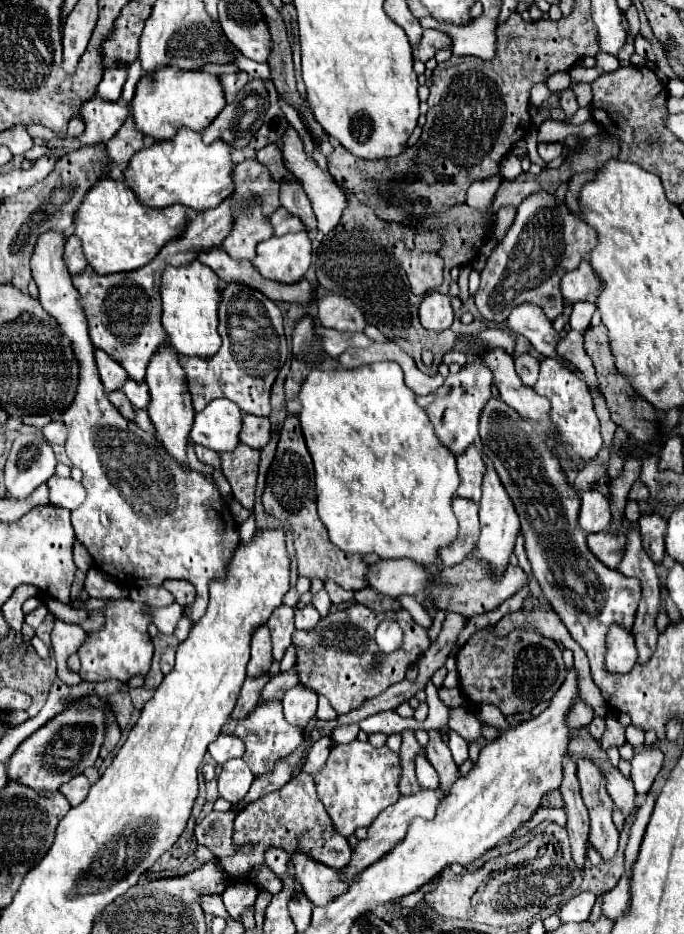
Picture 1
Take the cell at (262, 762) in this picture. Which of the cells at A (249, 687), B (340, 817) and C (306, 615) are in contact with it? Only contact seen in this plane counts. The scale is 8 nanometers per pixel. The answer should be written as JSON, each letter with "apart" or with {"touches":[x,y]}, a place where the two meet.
{"A":{"touches":[246,716]},"B":"apart","C":"apart"}

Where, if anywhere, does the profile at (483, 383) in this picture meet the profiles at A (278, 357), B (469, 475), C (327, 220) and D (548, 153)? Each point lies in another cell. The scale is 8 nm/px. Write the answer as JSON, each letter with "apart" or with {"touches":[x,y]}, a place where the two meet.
{"A":"apart","B":{"touches":[465,447]},"C":"apart","D":"apart"}

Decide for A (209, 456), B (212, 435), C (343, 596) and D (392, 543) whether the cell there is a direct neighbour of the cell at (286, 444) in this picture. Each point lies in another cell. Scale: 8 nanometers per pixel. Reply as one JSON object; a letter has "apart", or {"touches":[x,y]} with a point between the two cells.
{"A":"apart","B":"apart","C":{"touches":[338,584]},"D":{"touches":[315,495]}}

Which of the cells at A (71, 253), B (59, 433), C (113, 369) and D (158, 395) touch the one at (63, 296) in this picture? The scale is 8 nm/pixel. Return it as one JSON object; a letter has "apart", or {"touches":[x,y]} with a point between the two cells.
{"A":{"touches":[64,260]},"B":{"touches":[66,429]},"C":{"touches":[98,372]},"D":{"touches":[168,452]}}

